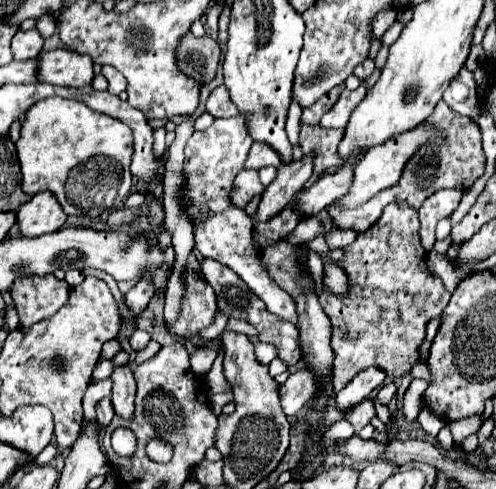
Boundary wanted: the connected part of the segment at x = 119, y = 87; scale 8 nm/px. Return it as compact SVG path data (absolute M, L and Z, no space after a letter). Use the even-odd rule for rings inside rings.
M102 67L102 75L104 75L106 81L108 81L108 93L118 95L118 93L122 93L122 91L126 89L126 79L124 79L124 75L122 75L120 71L116 71L114 67Z

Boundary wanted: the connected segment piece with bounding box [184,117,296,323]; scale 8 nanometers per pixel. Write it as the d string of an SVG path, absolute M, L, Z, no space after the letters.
M244 117L232 119L216 119L206 131L198 131L188 141L186 155L186 209L194 221L194 243L196 249L206 257L214 259L226 267L230 267L270 309L270 313L296 323L294 299L278 289L262 263L258 261L258 249L252 247L252 219L244 213L244 209L230 205L230 187L234 177L242 171L244 161L250 151L250 135L244 127Z

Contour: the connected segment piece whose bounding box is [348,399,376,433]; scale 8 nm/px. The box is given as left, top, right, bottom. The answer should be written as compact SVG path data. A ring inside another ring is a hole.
M366 399L366 401L362 401L362 405L358 405L358 409L354 409L354 413L350 413L348 421L354 425L354 431L360 433L360 429L364 425L368 425L374 415L376 415L374 403L372 403L372 399Z

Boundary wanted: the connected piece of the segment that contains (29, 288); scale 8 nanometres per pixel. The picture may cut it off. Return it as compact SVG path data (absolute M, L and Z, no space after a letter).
M30 277L30 281L18 281L14 285L12 299L22 327L30 327L50 315L54 315L68 301L70 287L66 281L50 277Z

